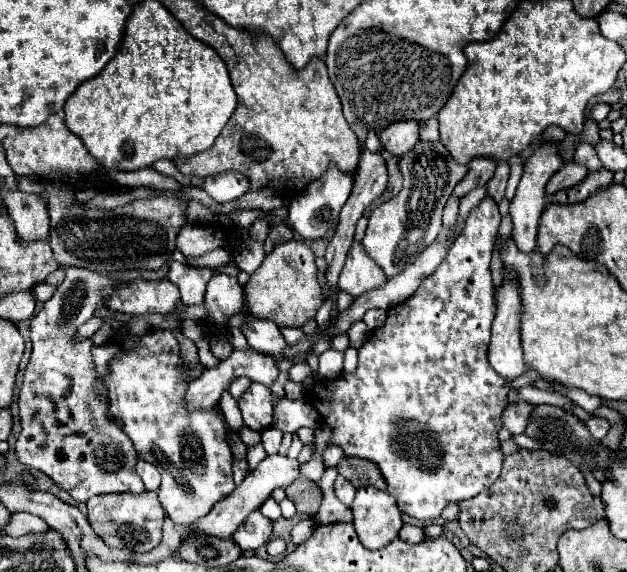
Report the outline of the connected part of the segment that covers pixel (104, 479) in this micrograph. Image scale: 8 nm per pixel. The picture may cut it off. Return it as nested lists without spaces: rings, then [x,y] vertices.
[[[65,268],[65,280],[59,284],[53,298],[43,306],[39,314],[31,318],[31,342],[33,342],[33,354],[25,368],[21,394],[19,394],[19,416],[21,416],[21,434],[17,438],[17,458],[27,468],[41,470],[43,474],[51,476],[61,488],[65,488],[77,502],[87,502],[93,496],[101,494],[117,494],[117,492],[145,492],[145,486],[141,478],[135,472],[137,464],[137,452],[133,448],[133,442],[121,428],[117,428],[115,422],[109,422],[105,418],[105,404],[97,400],[95,392],[91,388],[93,382],[93,360],[91,360],[91,342],[71,342],[71,336],[75,330],[87,322],[95,308],[103,304],[105,296],[113,292],[115,280],[109,276],[103,276],[99,272],[81,270],[81,268]]]

